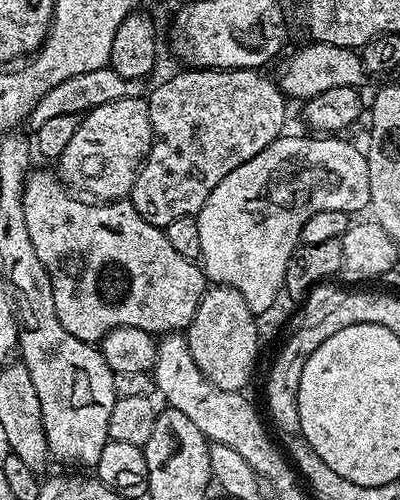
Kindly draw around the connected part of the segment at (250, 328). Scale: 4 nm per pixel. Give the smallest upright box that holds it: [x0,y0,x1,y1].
[186,285,260,393]

